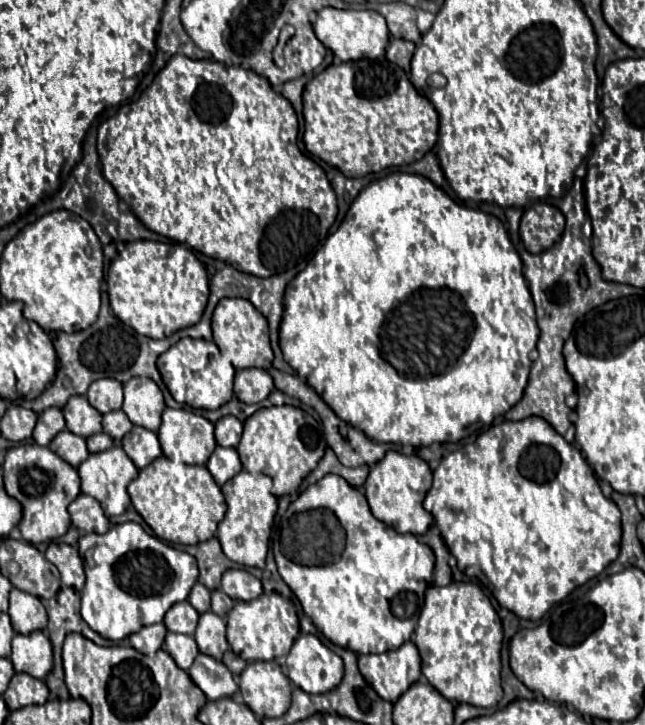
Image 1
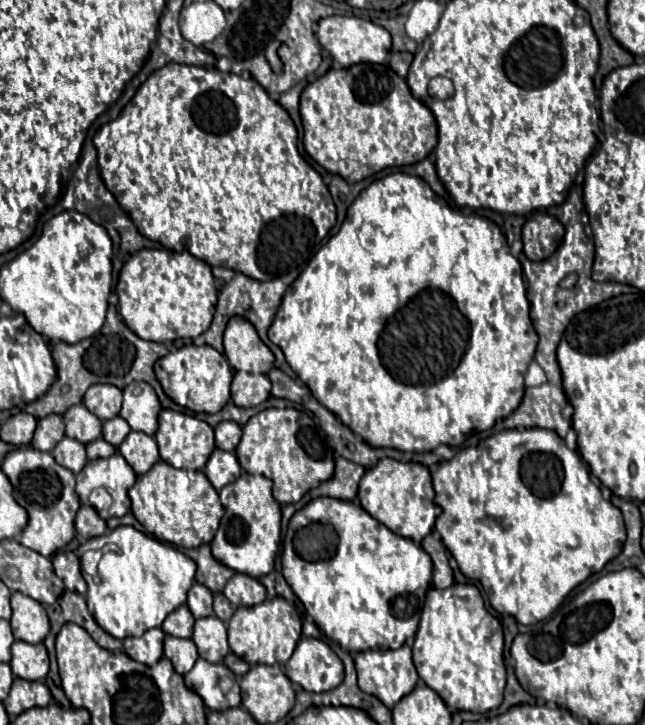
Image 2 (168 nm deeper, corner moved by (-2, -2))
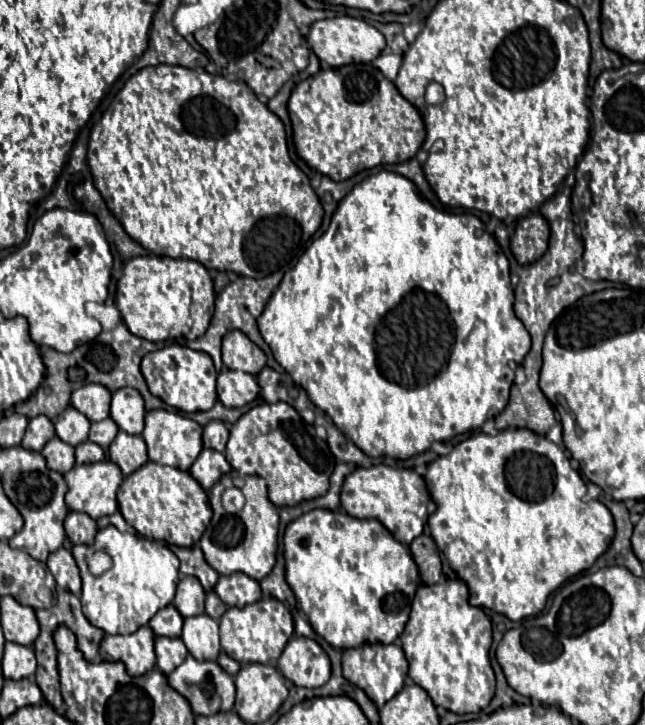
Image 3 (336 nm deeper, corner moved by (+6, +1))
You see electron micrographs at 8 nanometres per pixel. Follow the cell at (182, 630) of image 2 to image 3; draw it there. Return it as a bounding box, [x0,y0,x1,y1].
[150,604,182,636]

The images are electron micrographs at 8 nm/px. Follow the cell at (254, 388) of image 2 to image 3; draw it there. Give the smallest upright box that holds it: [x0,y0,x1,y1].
[218,370,260,408]

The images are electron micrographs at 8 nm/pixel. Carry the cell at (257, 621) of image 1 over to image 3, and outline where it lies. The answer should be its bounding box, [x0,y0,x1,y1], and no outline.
[220,597,294,662]

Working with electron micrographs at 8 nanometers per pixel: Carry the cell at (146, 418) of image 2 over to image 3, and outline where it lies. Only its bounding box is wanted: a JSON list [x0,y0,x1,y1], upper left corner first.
[110,388,144,434]

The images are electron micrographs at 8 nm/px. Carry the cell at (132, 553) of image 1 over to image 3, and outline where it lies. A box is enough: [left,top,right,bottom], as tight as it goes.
[72,524,180,634]

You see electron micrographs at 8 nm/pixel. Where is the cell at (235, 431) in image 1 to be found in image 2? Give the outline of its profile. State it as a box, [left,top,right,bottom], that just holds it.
[214,421,242,451]

